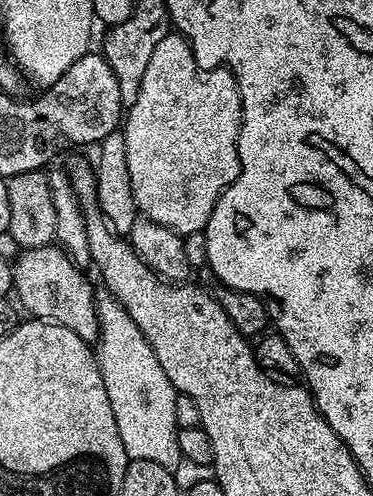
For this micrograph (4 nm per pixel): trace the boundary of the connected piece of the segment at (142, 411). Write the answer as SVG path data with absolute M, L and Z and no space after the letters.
M111 294L101 295L96 301L96 309L100 323L100 335L94 344L96 361L102 374L102 386L106 386L106 398L110 398L110 410L114 410L114 422L118 422L118 438L122 438L128 459L158 462L158 466L175 470L182 458L174 418L174 402L178 395L176 388L170 378L166 378L154 350L150 350L146 334L138 330L138 322L126 314L124 307Z

